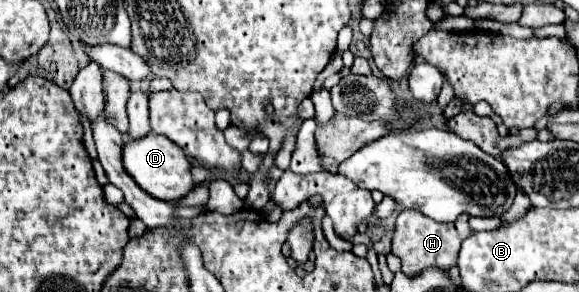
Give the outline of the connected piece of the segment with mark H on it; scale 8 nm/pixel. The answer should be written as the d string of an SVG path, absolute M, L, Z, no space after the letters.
M401 209L395 221L395 231L393 231L393 247L391 253L397 255L403 263L403 273L405 275L417 275L429 265L437 265L441 269L449 269L457 261L457 253L461 247L461 241L471 235L471 229L467 225L469 215L461 215L459 219L451 223L437 223L423 213L415 209Z

